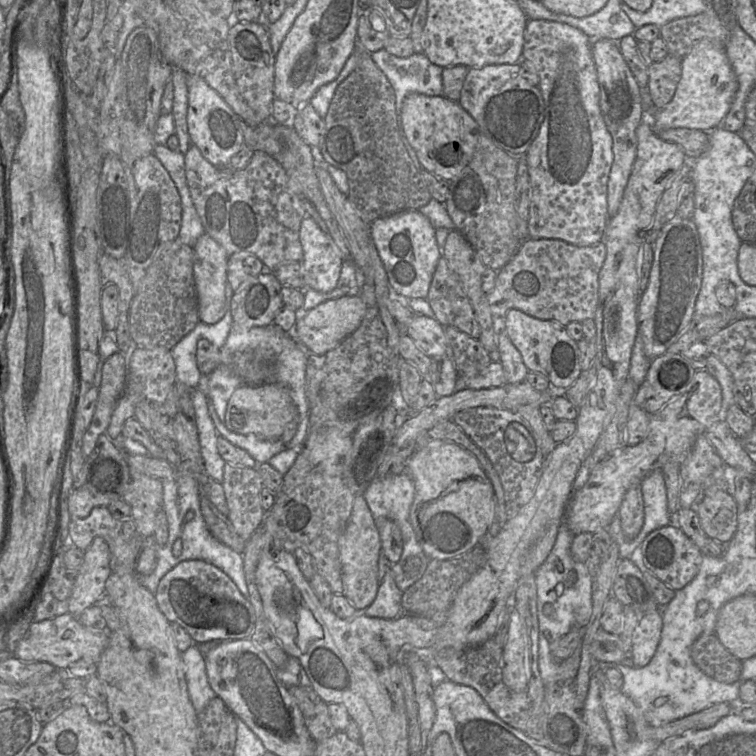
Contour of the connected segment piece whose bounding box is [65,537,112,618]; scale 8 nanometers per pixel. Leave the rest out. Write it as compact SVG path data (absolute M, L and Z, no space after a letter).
M96 537L84 551L83 562L78 569L72 593L65 603L68 613L78 618L85 609L95 605L105 595L106 581L111 573L109 546L102 537Z

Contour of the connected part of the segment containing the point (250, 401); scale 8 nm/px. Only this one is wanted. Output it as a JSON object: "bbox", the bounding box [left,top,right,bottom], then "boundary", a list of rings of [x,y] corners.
{"bbox":[222,382,298,443],"boundary":[[[268,382],[257,386],[242,385],[235,389],[222,422],[236,434],[255,434],[261,439],[289,443],[295,436],[298,421],[298,411],[287,387],[277,382]]]}

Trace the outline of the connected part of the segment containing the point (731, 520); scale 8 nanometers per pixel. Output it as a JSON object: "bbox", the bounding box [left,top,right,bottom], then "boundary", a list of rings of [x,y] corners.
{"bbox":[695,490,738,541],"boundary":[[[719,490],[713,495],[703,496],[695,509],[709,538],[731,541],[737,530],[738,506],[729,492]]]}

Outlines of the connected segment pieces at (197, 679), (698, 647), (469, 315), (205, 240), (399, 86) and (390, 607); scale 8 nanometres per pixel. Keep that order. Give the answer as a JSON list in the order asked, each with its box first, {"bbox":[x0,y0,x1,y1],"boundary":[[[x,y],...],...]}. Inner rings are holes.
[{"bbox":[181,642,223,714],"boundary":[[[223,642],[194,643],[181,654],[189,698],[197,714],[217,697],[208,682],[204,657],[213,647]]]},{"bbox":[690,632,742,684],"boundary":[[[715,632],[699,636],[691,645],[690,655],[704,674],[718,682],[733,684],[741,678],[742,660],[723,646]]]},{"bbox":[426,257,480,339],"boundary":[[[440,257],[426,297],[434,318],[442,326],[451,326],[474,339],[480,336],[480,326],[472,306],[456,275],[445,258]]]},{"bbox":[193,233,227,324],"boundary":[[[204,233],[193,246],[193,277],[200,322],[215,324],[225,315],[227,263],[226,250]]]},{"bbox":[371,49,443,116],"boundary":[[[382,49],[371,53],[371,58],[393,88],[398,116],[403,100],[411,93],[443,96],[443,68],[431,63],[424,53],[399,58]],[[412,68],[417,68],[418,72],[410,73]]]},{"bbox":[358,571,402,619],"boundary":[[[391,571],[385,573],[379,583],[378,592],[373,603],[364,610],[358,610],[365,616],[395,619],[402,612],[401,607],[402,591],[398,589],[392,577]]]}]

